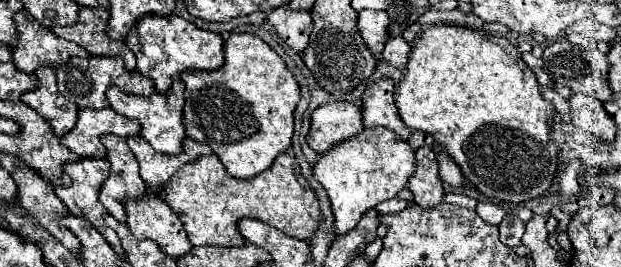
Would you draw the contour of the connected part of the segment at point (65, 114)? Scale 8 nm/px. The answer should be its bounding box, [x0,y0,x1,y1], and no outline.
[22,67,78,137]

